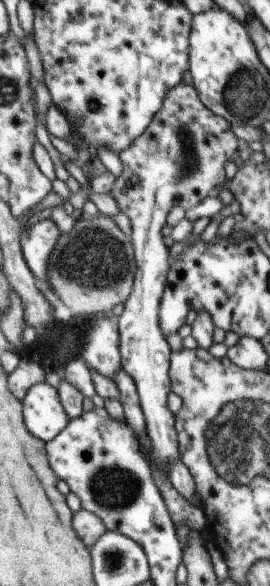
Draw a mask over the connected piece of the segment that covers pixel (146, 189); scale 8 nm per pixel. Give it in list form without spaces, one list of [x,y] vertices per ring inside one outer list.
[[[182,81],[166,92],[161,110],[154,115],[146,131],[137,137],[129,148],[118,154],[123,171],[115,179],[110,195],[115,199],[120,212],[130,218],[131,240],[137,263],[131,294],[124,303],[122,315],[116,319],[119,330],[119,352],[123,369],[132,376],[136,384],[149,436],[153,443],[153,454],[157,459],[157,464],[166,471],[169,461],[180,458],[180,449],[175,428],[175,415],[168,408],[167,402],[168,394],[171,392],[169,376],[171,350],[159,324],[160,300],[171,266],[170,250],[162,240],[162,228],[166,225],[166,216],[172,207],[180,205],[185,210],[192,209],[202,199],[208,197],[210,189],[214,189],[216,185],[222,186],[226,182],[224,165],[226,161],[233,160],[237,149],[238,137],[231,125],[200,101],[193,85]]]

